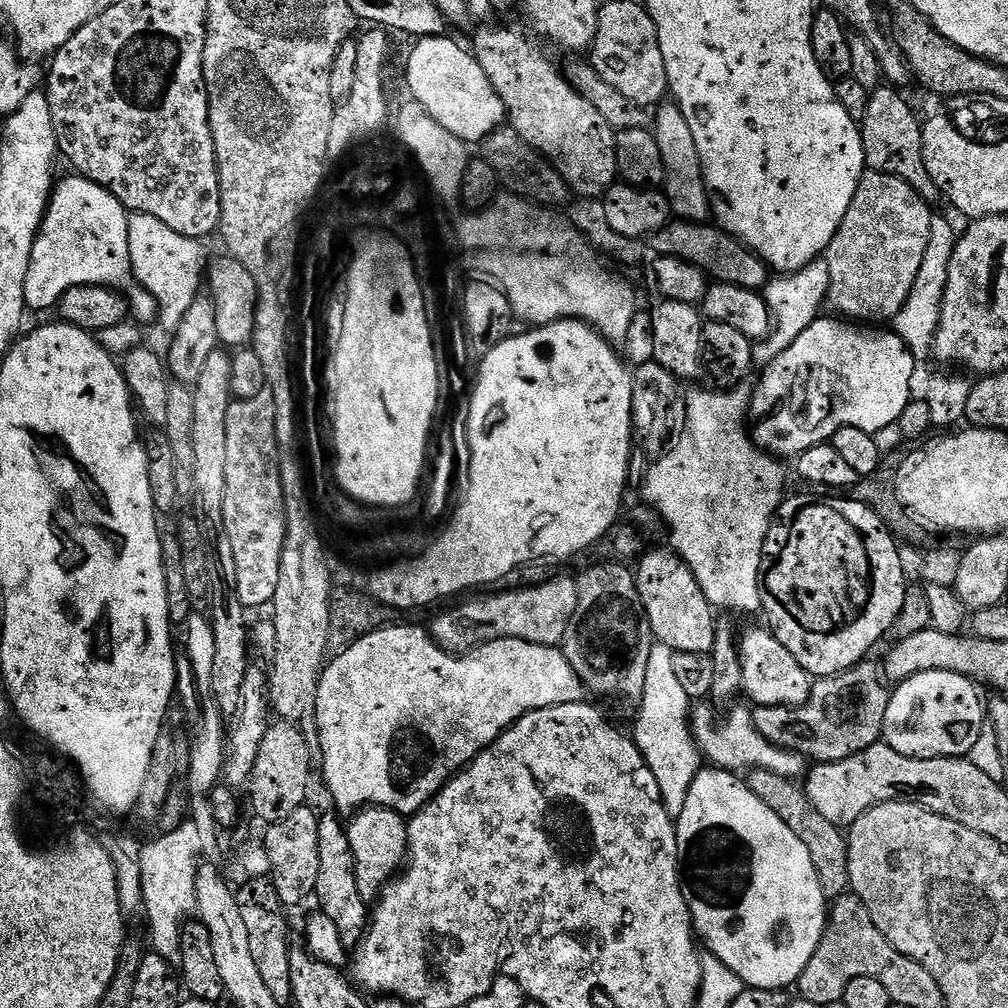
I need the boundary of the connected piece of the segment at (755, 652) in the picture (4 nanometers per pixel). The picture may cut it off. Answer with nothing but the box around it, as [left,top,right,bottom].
[738,627,814,708]

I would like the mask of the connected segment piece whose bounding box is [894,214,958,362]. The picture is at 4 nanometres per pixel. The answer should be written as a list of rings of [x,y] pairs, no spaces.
[[[940,214],[933,215],[932,237],[926,246],[926,258],[922,262],[922,270],[914,282],[914,290],[910,294],[907,304],[897,314],[894,321],[894,331],[908,344],[912,355],[920,362],[924,362],[928,355],[931,357],[936,347],[936,331],[940,325],[950,260],[954,254],[957,239],[958,232],[952,229],[951,222],[943,220]]]

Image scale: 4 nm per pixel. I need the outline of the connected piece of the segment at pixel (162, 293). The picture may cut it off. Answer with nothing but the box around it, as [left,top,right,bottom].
[128,213,202,330]

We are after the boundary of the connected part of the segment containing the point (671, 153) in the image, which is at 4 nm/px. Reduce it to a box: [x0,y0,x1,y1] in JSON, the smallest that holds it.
[650,102,712,224]

